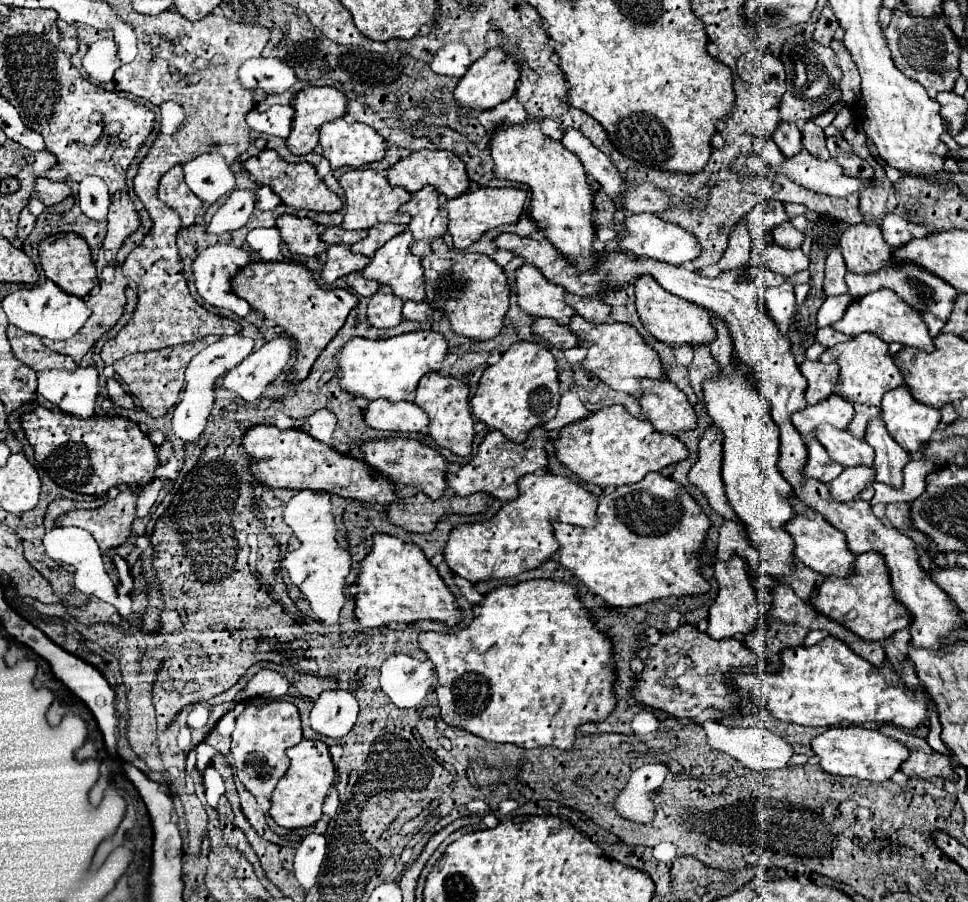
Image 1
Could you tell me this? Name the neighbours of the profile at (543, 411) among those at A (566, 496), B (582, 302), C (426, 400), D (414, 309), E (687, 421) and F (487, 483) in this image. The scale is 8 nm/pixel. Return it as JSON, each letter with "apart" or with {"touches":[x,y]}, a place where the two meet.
{"A":"apart","B":"apart","C":{"touches":[471,410]},"D":"apart","E":"apart","F":{"touches":[515,441]}}

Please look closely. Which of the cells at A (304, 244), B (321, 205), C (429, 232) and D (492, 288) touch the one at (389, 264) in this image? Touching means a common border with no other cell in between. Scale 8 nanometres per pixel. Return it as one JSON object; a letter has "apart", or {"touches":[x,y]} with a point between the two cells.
{"A":"apart","B":"apart","C":{"touches":[411,243]},"D":{"touches":[424,279]}}

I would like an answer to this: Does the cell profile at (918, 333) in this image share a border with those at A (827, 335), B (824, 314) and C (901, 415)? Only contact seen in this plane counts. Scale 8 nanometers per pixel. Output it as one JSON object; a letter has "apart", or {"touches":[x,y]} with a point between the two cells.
{"A":{"touches":[839,331]},"B":{"touches":[843,312]},"C":"apart"}

